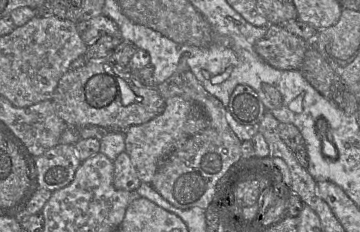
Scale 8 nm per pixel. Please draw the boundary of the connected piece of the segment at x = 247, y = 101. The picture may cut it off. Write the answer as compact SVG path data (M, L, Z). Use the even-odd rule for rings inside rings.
M240 84L231 94L228 111L239 123L258 127L267 110L253 88Z

